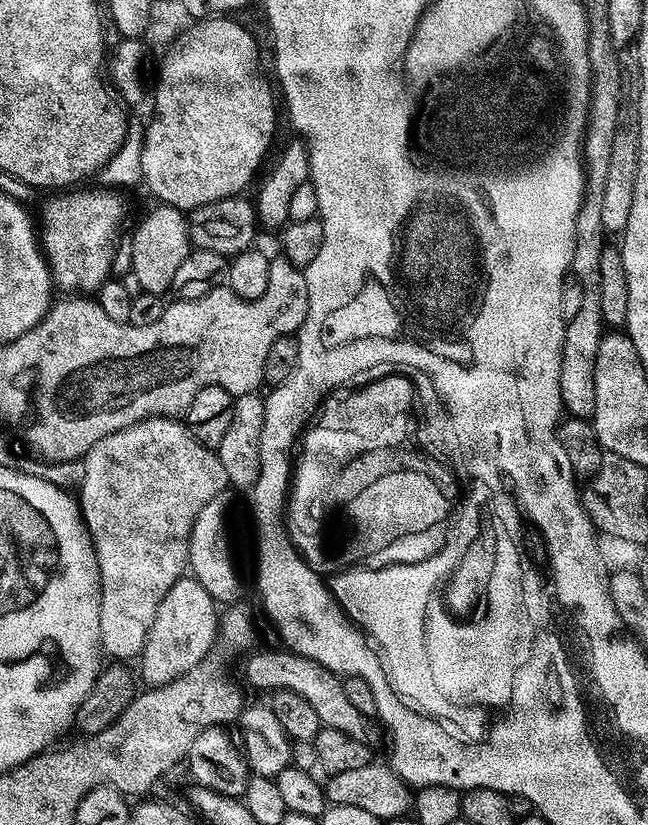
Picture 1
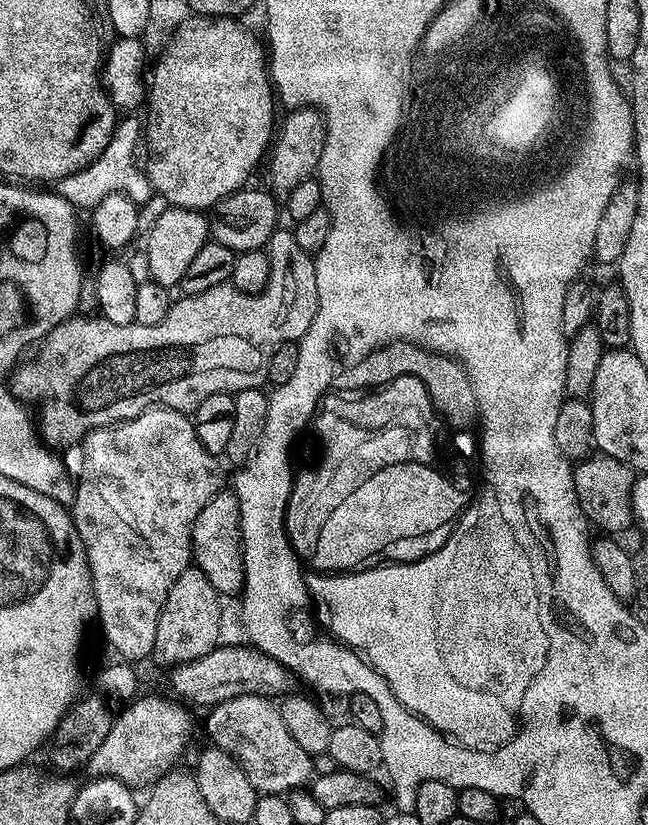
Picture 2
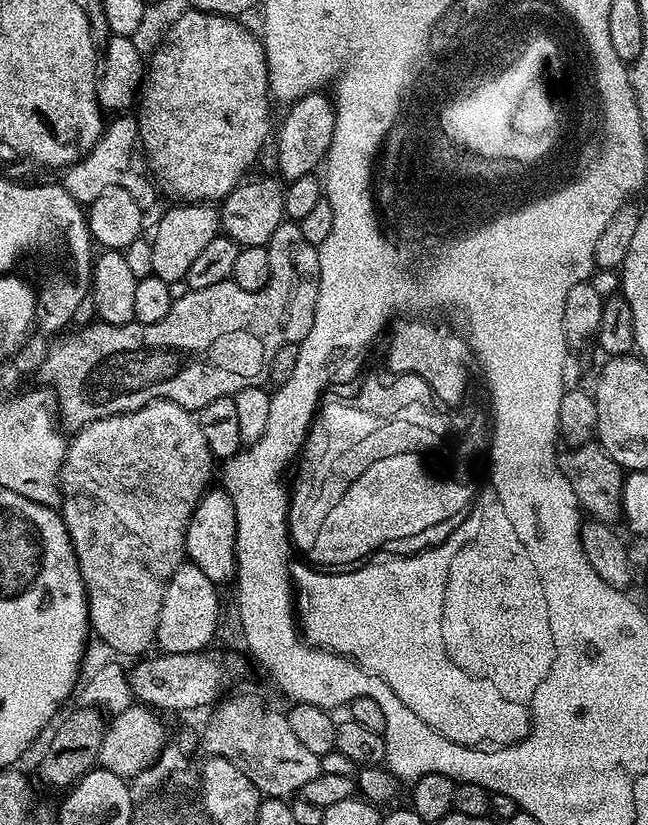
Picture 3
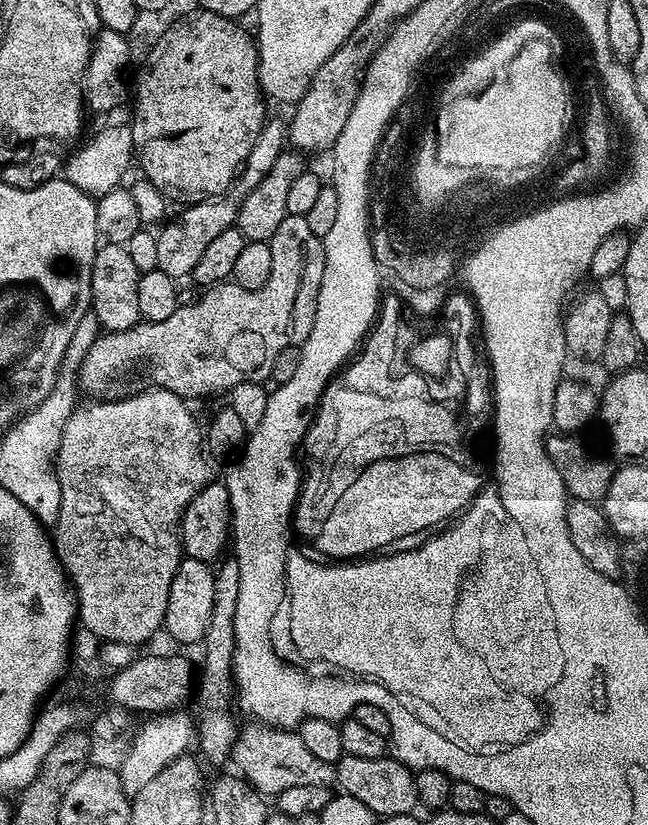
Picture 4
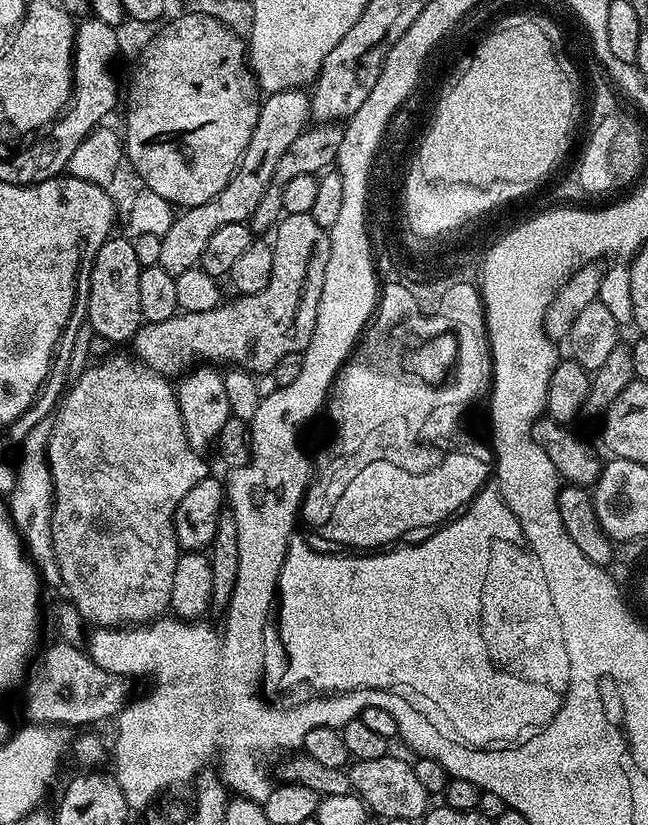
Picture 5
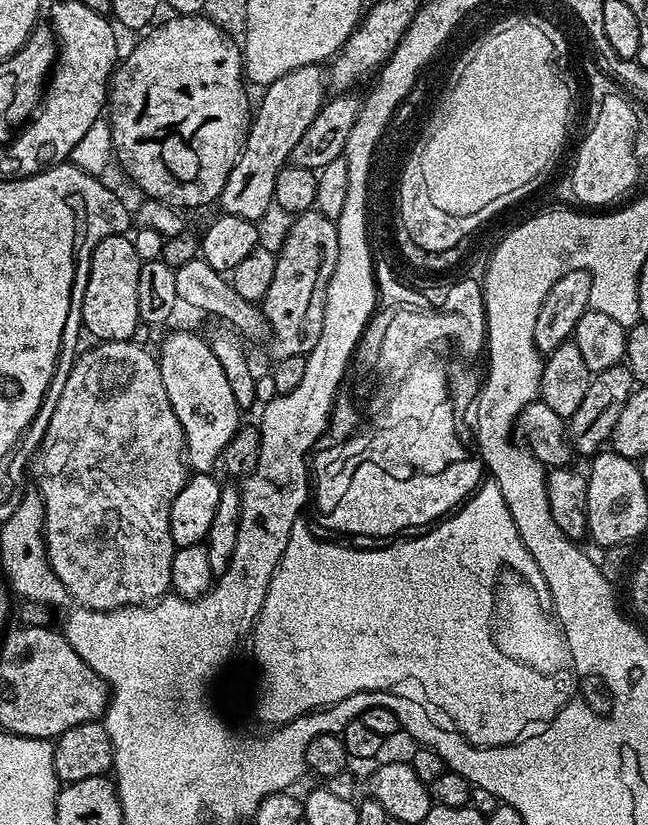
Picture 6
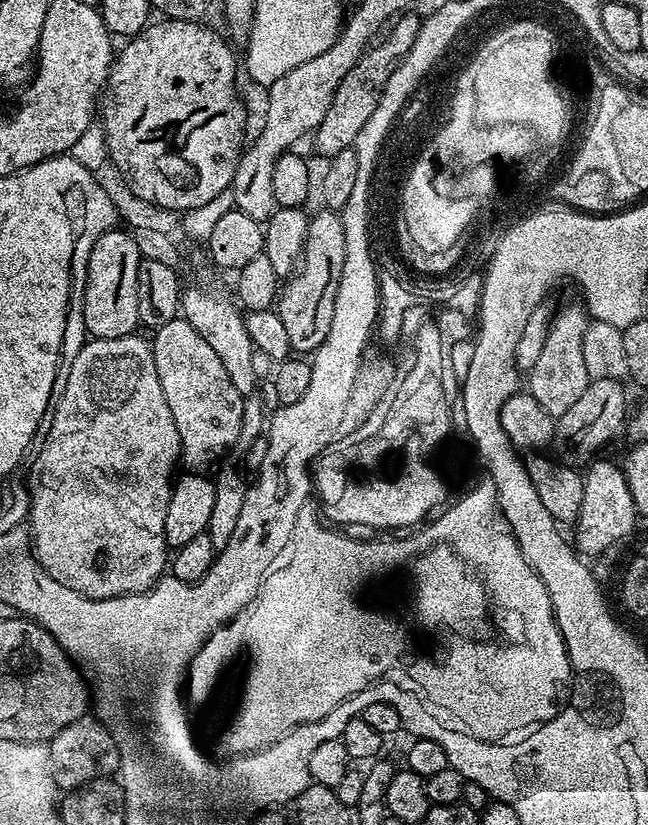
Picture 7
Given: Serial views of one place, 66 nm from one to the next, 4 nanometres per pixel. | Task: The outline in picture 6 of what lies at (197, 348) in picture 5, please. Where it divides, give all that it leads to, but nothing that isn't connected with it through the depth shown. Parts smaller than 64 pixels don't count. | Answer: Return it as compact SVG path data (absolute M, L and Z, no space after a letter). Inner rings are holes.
M318 211L301 212L288 228L284 242L276 252L274 282L262 301L265 318L272 327L270 347L273 357L307 357L322 335L322 318L326 318L326 286L338 266L338 230L335 220Z

